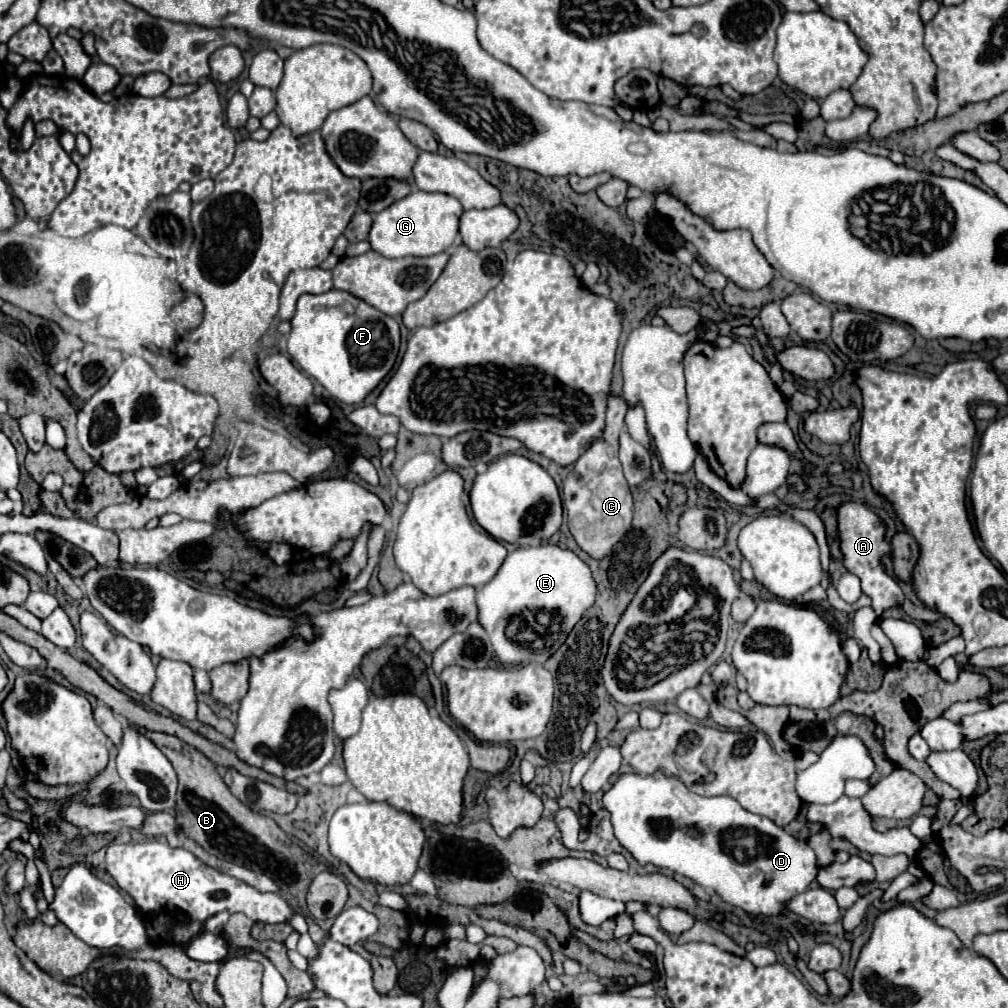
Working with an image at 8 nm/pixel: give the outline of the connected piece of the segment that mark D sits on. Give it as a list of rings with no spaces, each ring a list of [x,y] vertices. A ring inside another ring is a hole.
[[[661,772],[651,774],[651,776],[643,776],[643,774],[625,774],[625,776],[621,776],[621,778],[615,782],[615,786],[613,786],[611,790],[607,790],[607,794],[603,796],[603,806],[611,812],[611,822],[613,822],[617,840],[633,854],[633,858],[635,858],[639,864],[653,864],[653,866],[667,868],[667,870],[671,870],[671,872],[683,874],[683,876],[695,880],[699,886],[715,890],[727,904],[737,906],[737,908],[743,908],[743,910],[749,912],[749,914],[765,914],[765,916],[777,914],[777,912],[783,908],[783,904],[785,904],[787,900],[791,900],[795,894],[805,892],[805,890],[809,888],[809,884],[816,879],[819,869],[816,855],[815,852],[809,848],[806,841],[793,838],[793,836],[787,834],[783,828],[779,828],[773,820],[745,810],[745,808],[743,808],[735,798],[731,798],[731,796],[713,796],[713,798],[699,796],[699,794],[687,790],[683,782],[679,782],[679,780],[675,780],[675,778],[667,778],[667,776],[663,776]]]

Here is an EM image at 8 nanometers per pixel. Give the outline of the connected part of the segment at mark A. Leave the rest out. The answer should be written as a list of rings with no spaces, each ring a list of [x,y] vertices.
[[[843,502],[837,508],[837,536],[839,536],[839,548],[843,554],[843,566],[847,572],[855,574],[861,580],[861,590],[871,596],[873,600],[873,610],[875,614],[881,614],[887,608],[893,606],[901,606],[903,604],[903,590],[897,584],[897,580],[893,580],[883,566],[883,558],[885,556],[893,556],[893,548],[891,542],[885,538],[885,524],[881,522],[881,518],[869,510],[865,504],[861,502]]]

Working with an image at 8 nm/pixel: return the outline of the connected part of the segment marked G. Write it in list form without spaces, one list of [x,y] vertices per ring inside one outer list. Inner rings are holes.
[[[413,190],[403,200],[387,206],[373,218],[373,226],[367,242],[371,248],[385,258],[403,256],[433,256],[447,250],[459,234],[459,216],[463,206],[457,198],[449,194],[431,194],[423,190]]]

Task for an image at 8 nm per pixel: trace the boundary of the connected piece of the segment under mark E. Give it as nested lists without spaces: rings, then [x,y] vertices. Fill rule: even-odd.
[[[543,542],[539,546],[527,546],[517,548],[507,554],[505,562],[501,564],[499,572],[493,576],[491,582],[487,582],[483,588],[477,590],[477,606],[479,606],[479,622],[487,630],[493,650],[499,656],[503,664],[521,664],[531,660],[531,652],[525,652],[507,636],[507,624],[511,622],[511,616],[517,612],[529,610],[549,610],[549,612],[563,612],[563,630],[559,634],[559,640],[551,646],[551,652],[559,648],[567,634],[573,630],[573,626],[583,618],[583,614],[595,604],[597,598],[597,586],[593,580],[593,574],[589,566],[571,550],[561,548],[551,542]]]

